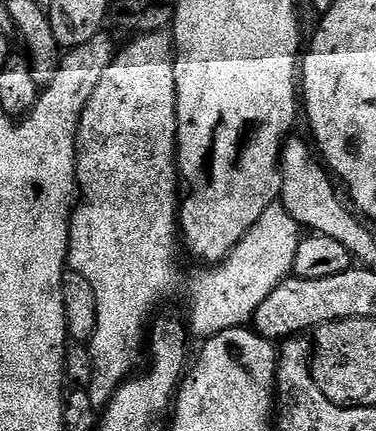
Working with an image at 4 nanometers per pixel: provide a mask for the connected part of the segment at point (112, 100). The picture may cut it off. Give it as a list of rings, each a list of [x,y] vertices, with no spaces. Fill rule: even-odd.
[[[152,32],[136,37],[116,53],[109,68],[105,68],[105,76],[101,76],[101,84],[97,84],[97,92],[93,92],[79,125],[81,197],[71,215],[67,261],[70,269],[81,272],[81,276],[89,280],[97,295],[97,328],[89,343],[95,365],[89,393],[97,408],[106,407],[120,386],[132,377],[134,370],[131,369],[138,364],[139,353],[145,350],[145,331],[156,313],[154,310],[179,286],[181,175],[178,157],[173,42],[166,33]]]

